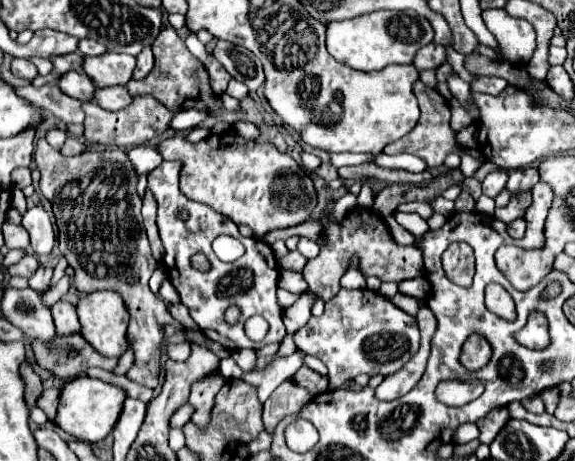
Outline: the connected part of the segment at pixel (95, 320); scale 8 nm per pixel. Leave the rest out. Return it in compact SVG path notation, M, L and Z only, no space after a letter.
M101 290L83 296L77 304L77 316L81 322L81 336L93 346L93 350L97 350L103 356L115 356L115 358L119 358L125 352L127 348L125 332L127 332L129 314L125 312L125 304L121 296L117 296L117 292Z

